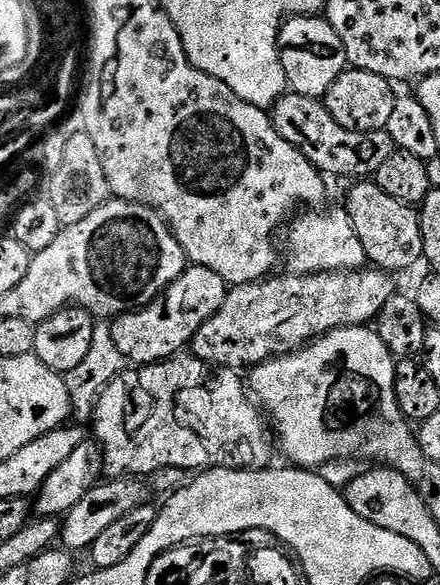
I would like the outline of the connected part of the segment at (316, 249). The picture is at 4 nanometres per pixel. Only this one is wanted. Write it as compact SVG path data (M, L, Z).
M328 207L301 211L287 225L288 245L282 248L282 260L288 263L286 268L289 273L354 271L363 269L369 263L368 256L362 250L362 242L354 230L354 222L350 222L347 207Z

